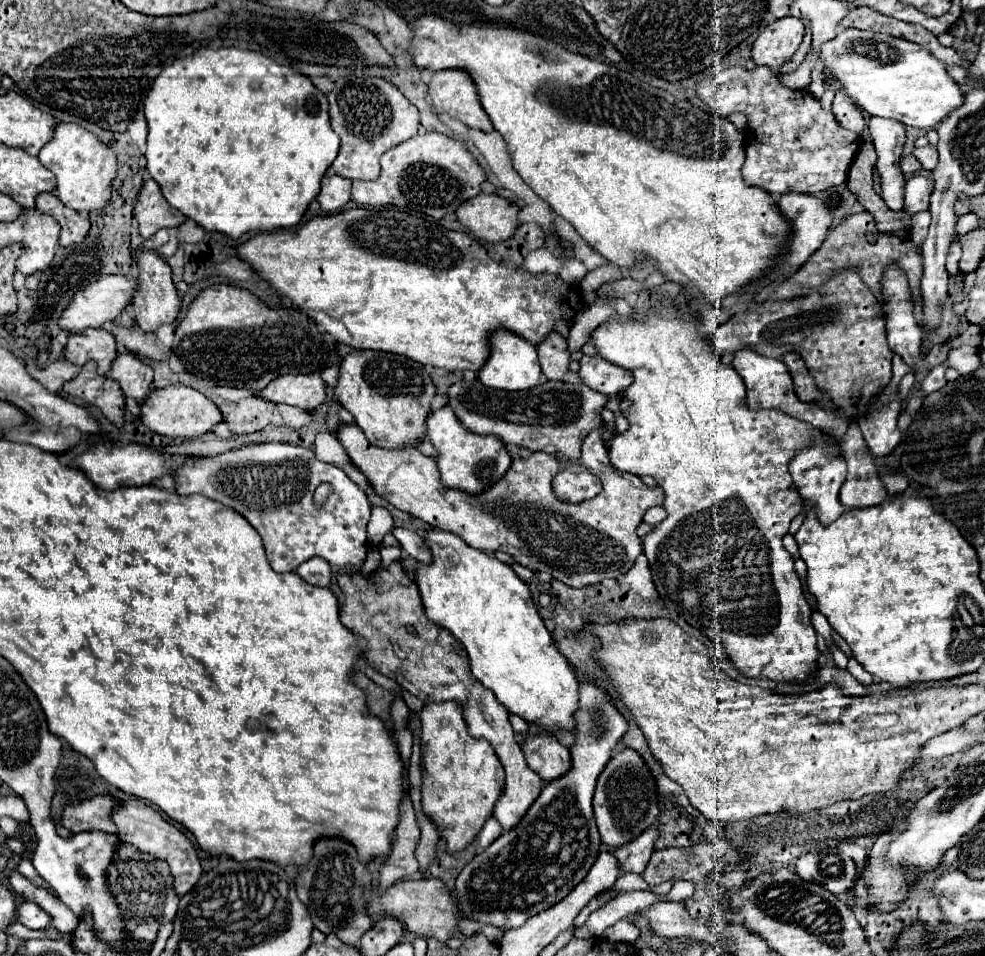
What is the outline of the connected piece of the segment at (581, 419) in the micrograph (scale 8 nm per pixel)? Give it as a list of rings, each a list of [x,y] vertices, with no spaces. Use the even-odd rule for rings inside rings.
[[[457,382],[449,388],[449,406],[459,416],[459,420],[477,434],[495,434],[505,444],[517,444],[529,450],[541,450],[557,456],[563,462],[563,470],[553,480],[553,490],[559,500],[581,502],[593,498],[601,492],[599,480],[589,476],[589,472],[577,462],[581,452],[581,442],[591,430],[603,426],[601,410],[609,398],[601,392],[587,388],[585,384],[569,382],[545,382],[527,392],[495,392],[493,388],[483,388],[465,382]]]

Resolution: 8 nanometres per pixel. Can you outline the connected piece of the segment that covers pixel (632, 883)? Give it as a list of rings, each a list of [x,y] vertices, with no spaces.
[[[623,874],[623,878],[619,878],[611,888],[609,894],[611,896],[619,896],[623,892],[631,892],[631,890],[647,890],[647,882],[639,876],[639,874]]]

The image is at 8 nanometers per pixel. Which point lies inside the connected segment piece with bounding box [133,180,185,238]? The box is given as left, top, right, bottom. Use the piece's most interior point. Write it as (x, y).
(151, 212)

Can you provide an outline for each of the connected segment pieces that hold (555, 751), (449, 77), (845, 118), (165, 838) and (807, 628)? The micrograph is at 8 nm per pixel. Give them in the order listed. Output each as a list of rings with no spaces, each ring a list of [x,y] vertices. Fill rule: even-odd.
[[[537,734],[525,740],[521,746],[527,764],[541,776],[543,782],[557,780],[567,770],[571,770],[571,752],[561,746],[557,738],[549,734]]]
[[[463,70],[435,72],[429,82],[429,96],[437,114],[447,114],[469,128],[493,132],[493,124],[479,104],[475,84]]]
[[[825,72],[825,84],[829,84],[835,90],[835,100],[833,100],[833,112],[839,120],[839,124],[843,124],[843,128],[853,130],[853,132],[863,132],[865,130],[865,118],[863,118],[863,110],[841,90],[835,88],[835,76],[831,72]]]
[[[131,798],[131,800],[113,808],[113,822],[119,828],[117,830],[119,840],[129,840],[141,852],[147,852],[151,856],[159,856],[161,860],[165,860],[171,866],[171,874],[175,878],[175,888],[177,888],[179,896],[189,892],[199,882],[203,870],[201,870],[201,864],[199,864],[199,858],[197,858],[193,844],[173,824],[165,822],[159,816],[159,812],[155,812],[151,806],[147,806],[145,802],[137,800],[137,798]]]
[[[651,296],[651,310],[649,310],[649,318],[647,322],[639,322],[635,316],[631,318],[629,324],[621,324],[621,322],[607,322],[601,324],[597,330],[593,330],[591,340],[597,346],[599,356],[603,356],[605,360],[619,364],[621,368],[631,370],[633,374],[633,384],[627,388],[625,396],[633,402],[631,408],[625,412],[625,416],[629,418],[629,430],[623,434],[617,434],[611,444],[609,444],[609,458],[613,468],[621,470],[621,472],[631,472],[635,476],[653,476],[657,480],[657,486],[663,490],[665,500],[663,500],[663,508],[667,510],[667,518],[655,526],[655,530],[651,534],[647,534],[643,538],[643,550],[645,556],[649,558],[651,564],[651,574],[655,580],[655,588],[659,592],[659,598],[663,600],[663,604],[669,610],[675,610],[677,614],[681,614],[685,618],[685,622],[693,628],[697,628],[699,632],[703,632],[705,636],[709,636],[715,644],[719,644],[721,652],[727,656],[727,660],[747,678],[769,678],[775,682],[805,682],[813,670],[817,668],[817,660],[819,660],[819,650],[817,650],[817,632],[811,626],[811,608],[809,602],[803,594],[803,586],[799,584],[799,576],[793,568],[793,556],[785,550],[783,546],[783,536],[789,532],[789,524],[791,520],[799,514],[801,510],[801,500],[797,490],[791,490],[791,474],[789,474],[789,462],[791,458],[811,446],[815,440],[819,440],[821,430],[807,424],[807,422],[799,422],[779,410],[749,410],[745,404],[745,384],[741,380],[739,374],[733,372],[731,366],[723,364],[713,352],[711,348],[707,348],[707,340],[705,336],[701,336],[697,332],[697,314],[683,314],[679,316],[677,306],[669,304],[665,310],[653,310],[655,306],[655,298]]]

